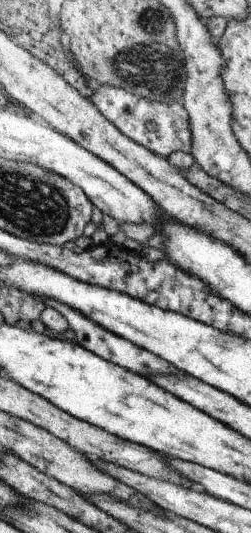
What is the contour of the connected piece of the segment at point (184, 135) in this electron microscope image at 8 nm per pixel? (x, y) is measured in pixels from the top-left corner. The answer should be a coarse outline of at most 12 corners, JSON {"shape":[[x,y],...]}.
{"shape":[[100,85],[88,98],[124,136],[159,157],[189,154],[180,104]]}

